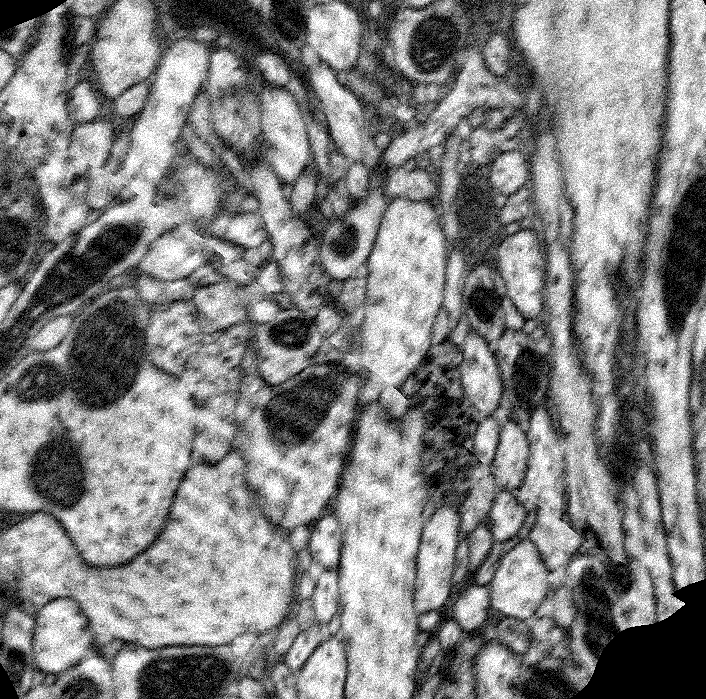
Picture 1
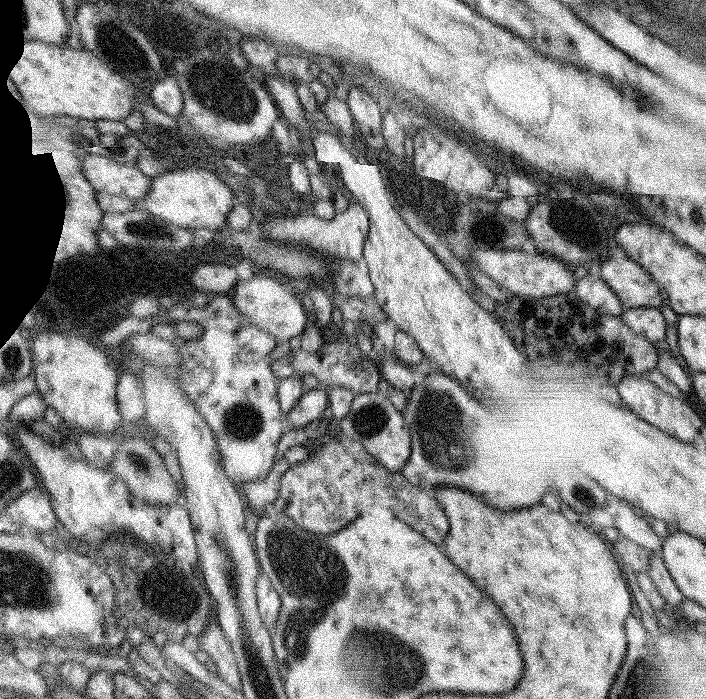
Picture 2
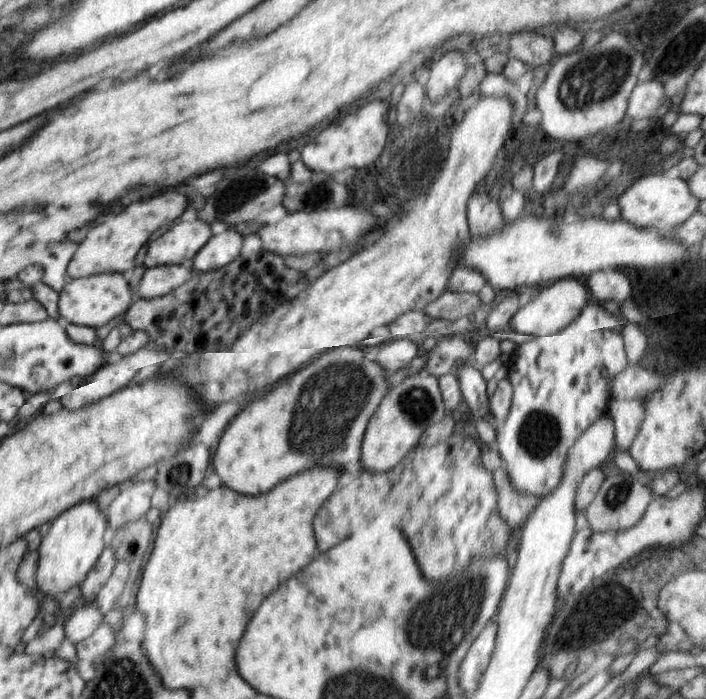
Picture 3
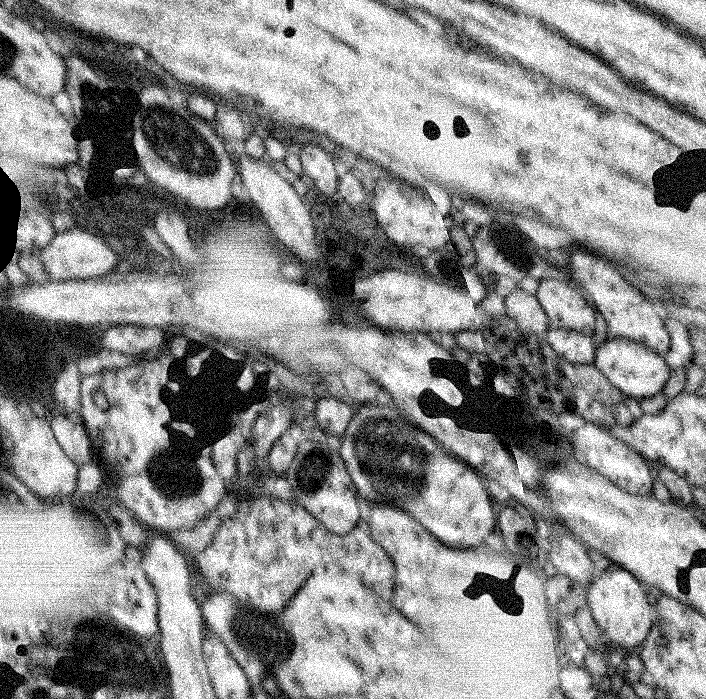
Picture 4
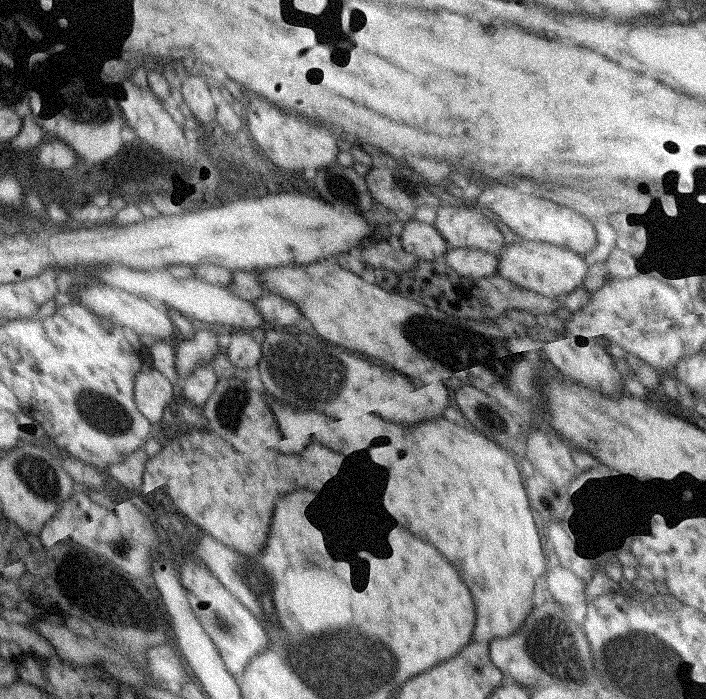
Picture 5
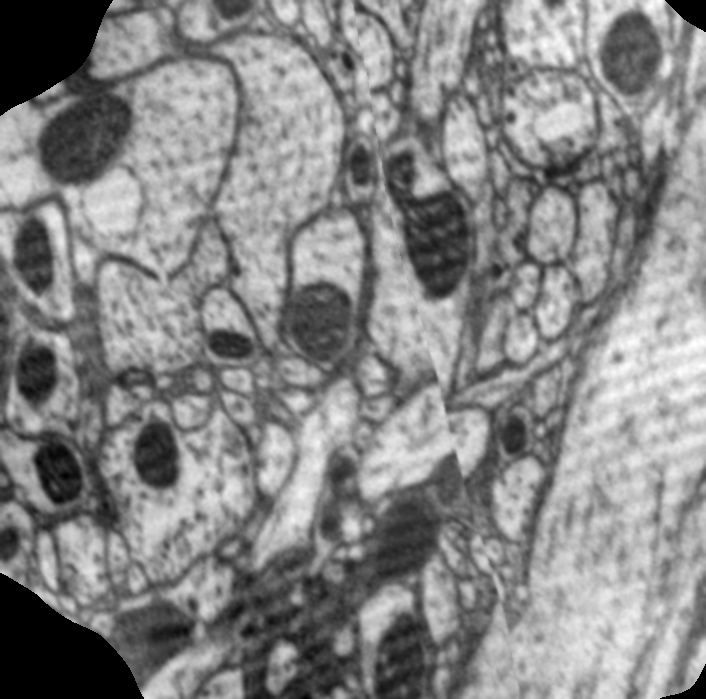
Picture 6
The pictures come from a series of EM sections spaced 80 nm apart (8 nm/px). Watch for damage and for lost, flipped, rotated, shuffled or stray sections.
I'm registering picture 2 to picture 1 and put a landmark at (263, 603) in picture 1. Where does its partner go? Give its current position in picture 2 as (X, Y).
(600, 583)

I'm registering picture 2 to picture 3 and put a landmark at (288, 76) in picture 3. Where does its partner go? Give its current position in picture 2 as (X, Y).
(501, 77)

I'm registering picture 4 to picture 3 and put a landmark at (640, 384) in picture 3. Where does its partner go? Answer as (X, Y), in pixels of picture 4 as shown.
(67, 413)

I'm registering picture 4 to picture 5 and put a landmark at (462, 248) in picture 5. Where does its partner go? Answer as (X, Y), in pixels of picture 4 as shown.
(553, 325)

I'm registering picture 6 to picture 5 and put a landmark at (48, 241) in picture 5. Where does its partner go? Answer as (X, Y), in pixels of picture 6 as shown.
(274, 588)

